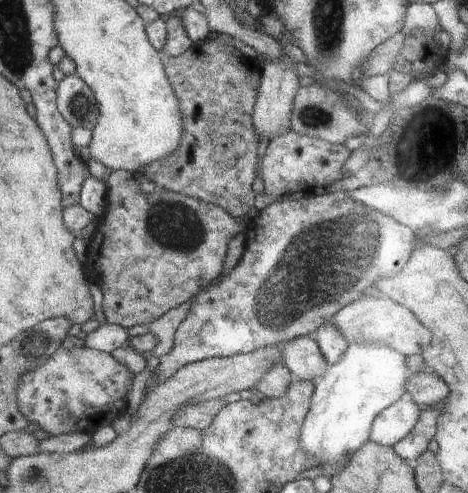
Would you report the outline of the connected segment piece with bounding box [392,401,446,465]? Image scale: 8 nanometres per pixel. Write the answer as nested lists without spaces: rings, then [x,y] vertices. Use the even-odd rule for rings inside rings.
[[[442,401],[436,406],[422,408],[414,428],[392,445],[398,456],[412,465],[424,451],[428,450],[428,444],[435,439],[437,420],[443,413],[445,404],[446,402]]]

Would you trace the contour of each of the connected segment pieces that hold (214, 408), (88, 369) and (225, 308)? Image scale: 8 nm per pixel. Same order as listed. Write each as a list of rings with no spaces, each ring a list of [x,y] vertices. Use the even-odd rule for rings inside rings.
[[[222,397],[217,399],[198,399],[183,404],[173,415],[171,424],[174,427],[186,427],[204,432],[214,420],[214,417],[228,402]]]
[[[83,346],[80,348],[57,348],[45,363],[25,372],[17,384],[17,407],[29,422],[49,436],[94,432],[110,426],[122,416],[127,408],[128,392],[134,380],[131,372],[121,361],[107,352]]]
[[[343,191],[269,204],[258,218],[248,221],[244,234],[245,251],[239,262],[216,284],[210,284],[195,296],[176,331],[170,352],[162,356],[159,364],[154,364],[153,371],[158,372],[158,377],[146,387],[146,395],[187,364],[249,353],[260,347],[276,347],[314,334],[344,305],[358,300],[367,288],[375,290],[376,279],[399,273],[414,248],[414,232],[410,228],[353,201]]]

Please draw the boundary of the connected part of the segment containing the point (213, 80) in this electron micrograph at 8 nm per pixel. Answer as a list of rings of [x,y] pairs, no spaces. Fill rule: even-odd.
[[[224,33],[212,34],[212,36],[206,38],[206,40],[198,44],[193,44],[188,51],[182,52],[181,55],[169,56],[168,59],[164,60],[165,73],[166,76],[169,77],[170,88],[173,88],[174,96],[177,96],[178,99],[178,108],[181,109],[181,119],[183,122],[182,136],[174,152],[163,156],[160,160],[155,160],[153,163],[148,163],[146,166],[140,167],[137,170],[137,175],[141,179],[146,177],[148,180],[152,180],[156,186],[160,186],[160,188],[164,188],[164,190],[172,190],[172,192],[178,192],[178,194],[184,194],[187,197],[194,197],[201,201],[221,206],[235,219],[243,220],[244,215],[250,208],[254,207],[255,193],[252,184],[254,184],[255,170],[257,167],[259,138],[253,127],[252,113],[254,103],[256,103],[257,100],[262,68],[259,64],[256,64],[256,62],[246,58],[240,50],[236,49],[235,44],[232,38]]]

